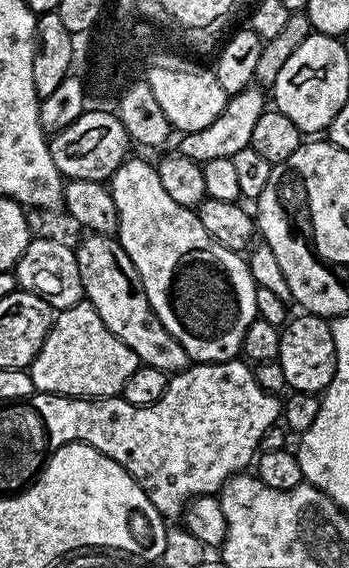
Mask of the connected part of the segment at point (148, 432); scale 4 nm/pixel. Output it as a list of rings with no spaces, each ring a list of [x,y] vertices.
[[[241,358],[229,359],[223,363],[196,363],[191,362],[190,366],[183,371],[170,375],[170,384],[166,386],[164,397],[160,397],[160,401],[156,401],[152,405],[132,405],[127,399],[121,397],[107,397],[105,399],[88,399],[85,397],[75,397],[72,395],[44,395],[35,393],[29,398],[34,403],[38,403],[38,407],[42,407],[40,414],[46,415],[46,423],[50,423],[50,435],[54,435],[54,439],[58,439],[58,444],[63,447],[65,443],[87,443],[92,445],[92,449],[96,449],[100,453],[104,453],[104,457],[108,457],[112,461],[116,461],[116,465],[120,465],[126,472],[132,476],[140,485],[140,489],[144,489],[144,493],[148,497],[148,501],[152,501],[152,505],[156,505],[156,509],[167,520],[173,519],[183,514],[186,510],[187,503],[191,499],[200,497],[201,495],[217,496],[221,492],[222,486],[234,478],[241,475],[247,470],[246,467],[255,462],[256,456],[259,454],[262,438],[264,433],[268,433],[270,427],[275,426],[279,422],[282,413],[282,403],[279,396],[268,393],[260,385],[260,381],[256,381],[254,376],[254,367],[249,362],[243,361]]]

